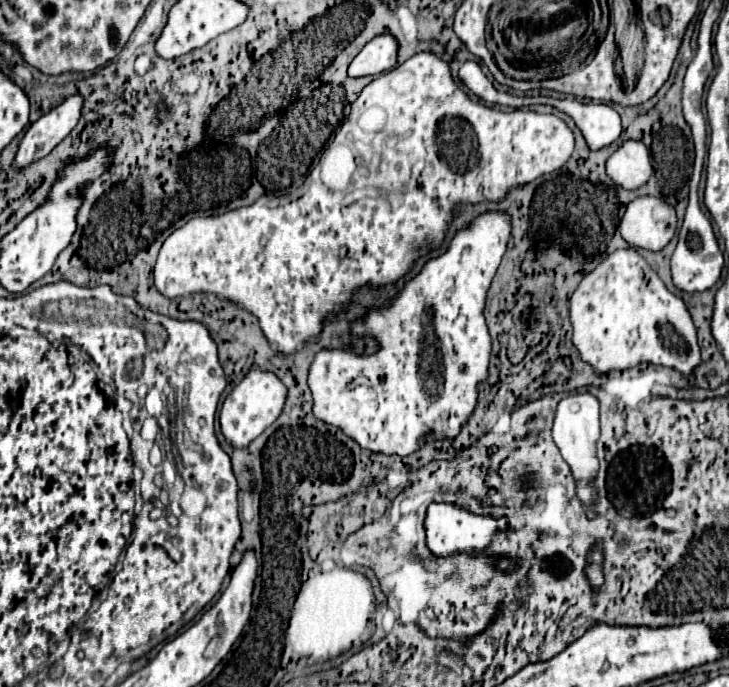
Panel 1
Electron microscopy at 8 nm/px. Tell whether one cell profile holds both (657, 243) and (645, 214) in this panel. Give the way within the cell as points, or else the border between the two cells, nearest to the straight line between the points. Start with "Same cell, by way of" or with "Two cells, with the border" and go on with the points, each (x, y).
Same cell, by way of (646, 229)

